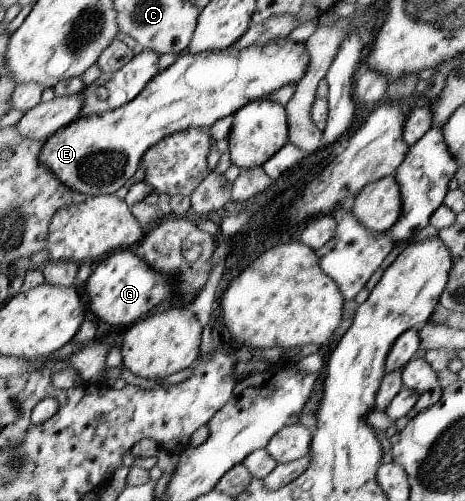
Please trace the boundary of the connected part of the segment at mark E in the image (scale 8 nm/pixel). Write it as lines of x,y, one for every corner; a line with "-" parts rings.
279,37
275,41
267,41
263,45
253,44
243,49
231,46
218,52
180,54
174,63
157,72
125,105
108,112
75,118
69,125
57,129
44,140
43,147
39,149
39,165
49,169
71,191
85,196
113,194
137,171
143,153
151,145
177,131
195,127
209,128
214,121
233,115
246,103
267,98
270,93
285,85
295,85
305,75
308,63
305,45
295,43
288,37

